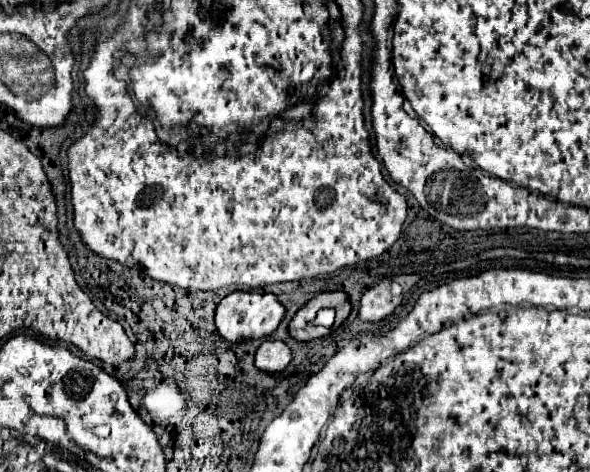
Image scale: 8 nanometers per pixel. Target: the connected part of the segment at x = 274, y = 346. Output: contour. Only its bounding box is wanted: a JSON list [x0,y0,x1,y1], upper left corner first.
[256,341,292,373]

